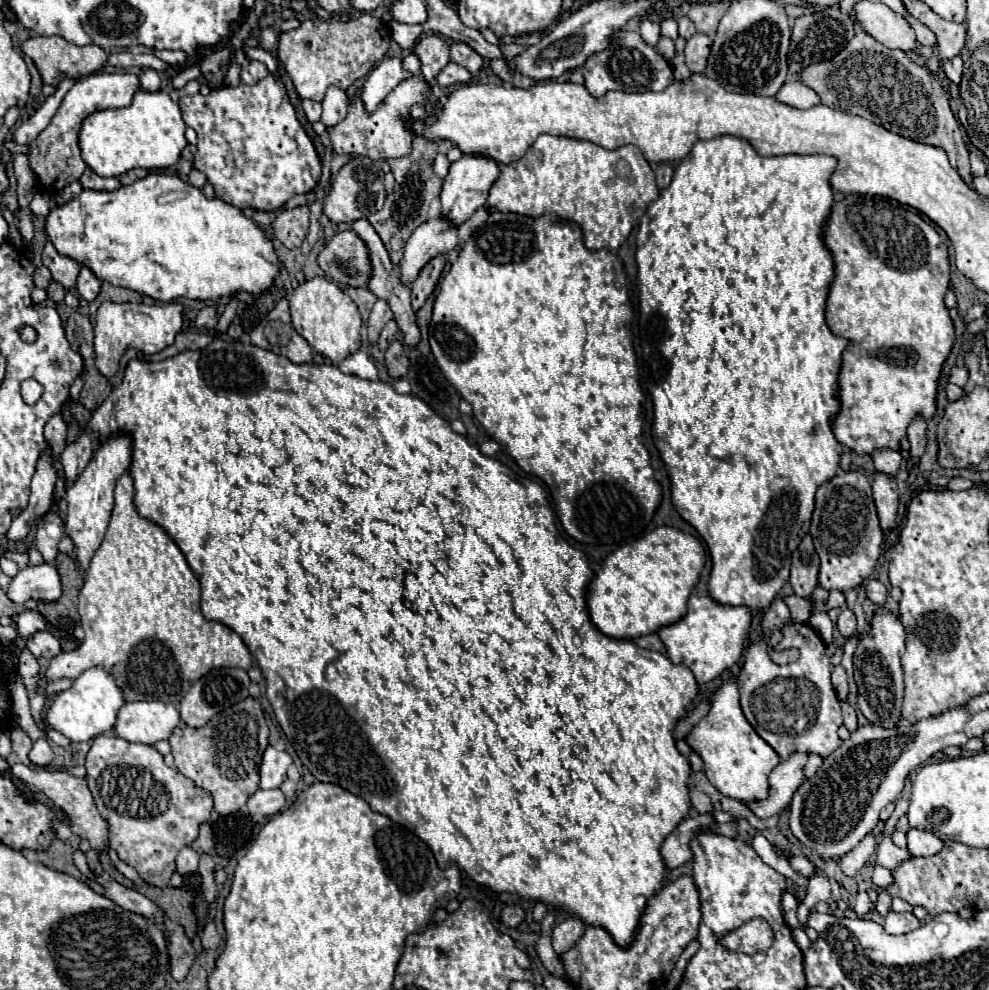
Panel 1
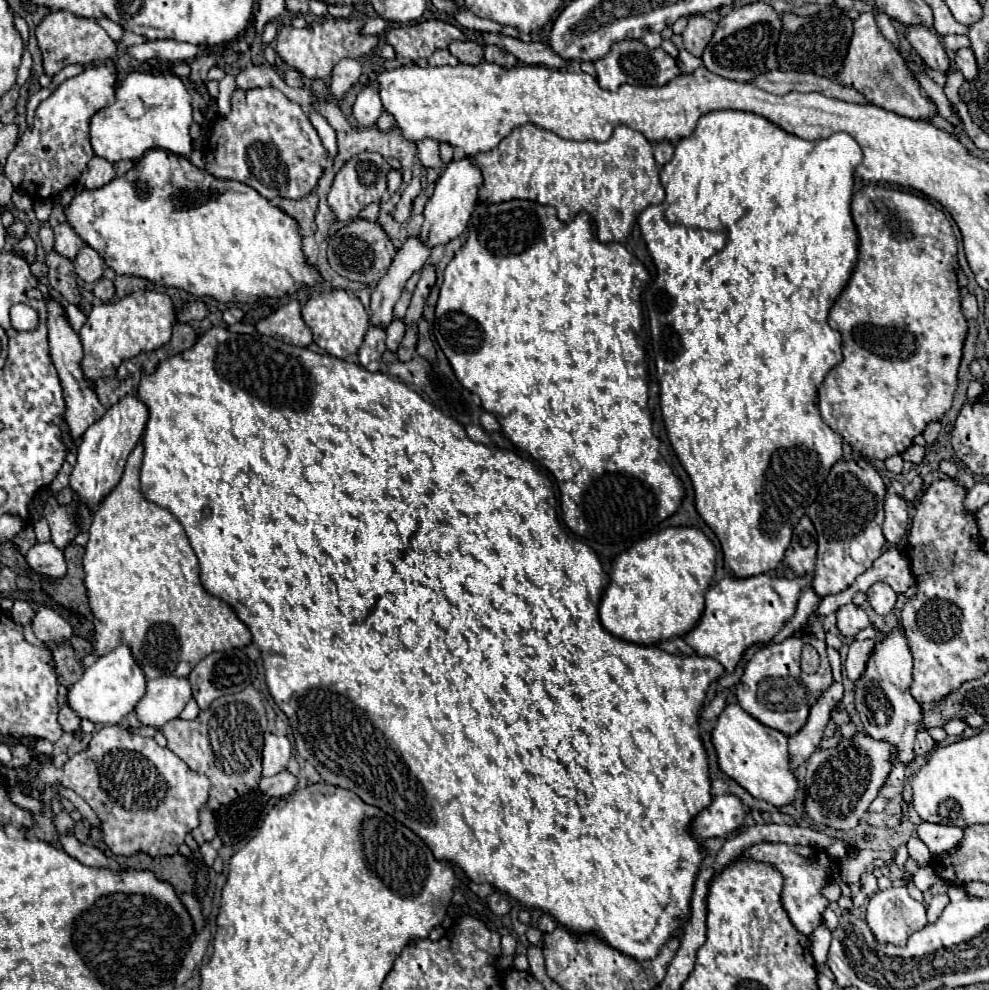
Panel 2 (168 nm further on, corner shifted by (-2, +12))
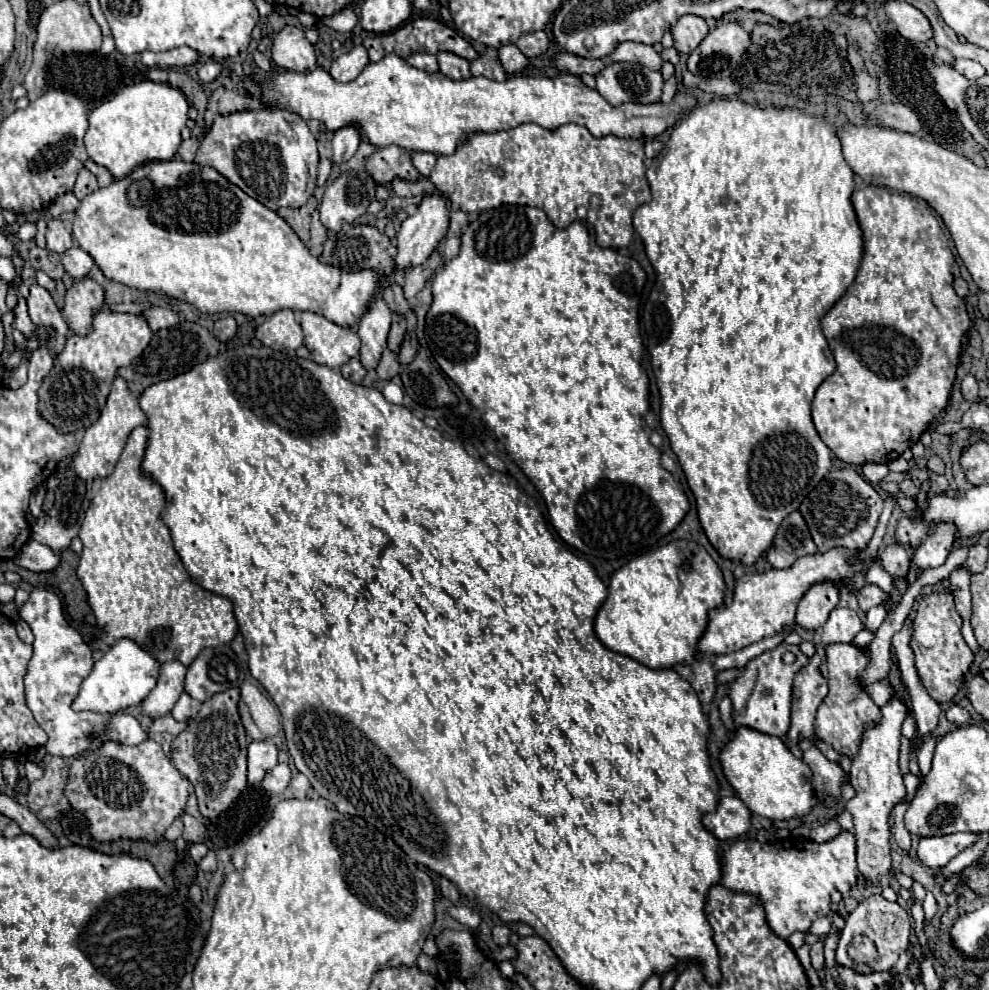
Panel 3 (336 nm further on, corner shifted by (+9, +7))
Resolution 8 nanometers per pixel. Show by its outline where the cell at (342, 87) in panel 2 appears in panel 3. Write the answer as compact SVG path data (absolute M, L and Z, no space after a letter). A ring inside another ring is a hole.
M354 46L352 50L348 50L346 54L338 56L332 66L330 66L330 74L334 80L338 82L350 82L354 80L362 70L364 66L368 64L368 52L364 46Z

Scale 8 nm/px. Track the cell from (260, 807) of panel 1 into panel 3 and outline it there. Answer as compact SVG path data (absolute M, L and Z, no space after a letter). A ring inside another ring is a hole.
M276 764L274 770L270 770L266 774L266 778L262 780L262 788L266 792L270 792L270 794L280 794L280 792L286 790L288 782L290 782L290 768L288 768L288 764Z

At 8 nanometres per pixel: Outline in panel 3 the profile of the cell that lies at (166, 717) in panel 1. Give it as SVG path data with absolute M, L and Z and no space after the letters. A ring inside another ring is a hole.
M170 660L162 664L162 672L160 672L156 688L142 702L144 714L148 714L150 718L160 718L172 712L178 696L184 690L186 670L188 668L182 666L182 662L178 660Z

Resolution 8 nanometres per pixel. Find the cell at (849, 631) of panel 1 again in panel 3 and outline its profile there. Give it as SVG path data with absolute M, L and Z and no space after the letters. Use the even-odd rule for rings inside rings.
M836 606L826 624L820 630L820 638L824 644L834 644L834 642L852 642L854 636L864 628L862 620L858 618L858 614L850 608L842 608Z

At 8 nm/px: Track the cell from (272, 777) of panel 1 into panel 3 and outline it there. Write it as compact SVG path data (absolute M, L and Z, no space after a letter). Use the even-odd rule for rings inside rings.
M254 740L248 744L248 783L259 785L262 778L278 764L278 748L272 740Z

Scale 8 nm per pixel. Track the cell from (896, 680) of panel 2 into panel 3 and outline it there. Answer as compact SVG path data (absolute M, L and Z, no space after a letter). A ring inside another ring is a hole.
M894 696L886 706L882 706L882 722L864 732L860 750L852 760L850 784L856 796L846 802L846 810L854 818L854 838L856 838L856 860L858 860L858 880L856 888L876 886L880 878L890 870L890 812L904 800L906 788L898 768L898 748L900 748L900 726L906 718L906 706Z

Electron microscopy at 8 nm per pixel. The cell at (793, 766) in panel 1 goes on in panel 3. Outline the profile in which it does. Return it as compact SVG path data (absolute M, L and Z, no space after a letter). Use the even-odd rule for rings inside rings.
M812 656L810 662L794 678L792 694L792 726L788 742L796 744L802 738L814 738L814 720L820 702L828 694L826 678L820 674L820 658Z

